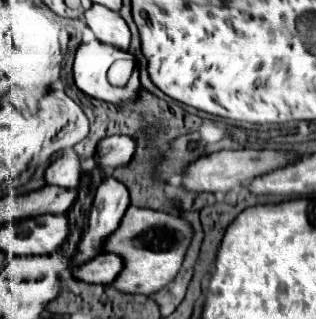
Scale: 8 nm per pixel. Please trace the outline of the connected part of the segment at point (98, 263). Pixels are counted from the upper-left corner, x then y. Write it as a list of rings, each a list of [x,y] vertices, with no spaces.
[[[100,253],[100,255],[96,255],[96,259],[92,263],[88,263],[88,267],[80,267],[80,271],[76,271],[74,277],[80,281],[86,281],[86,283],[110,285],[110,283],[114,283],[114,279],[120,275],[122,269],[124,269],[124,261],[120,255]]]

